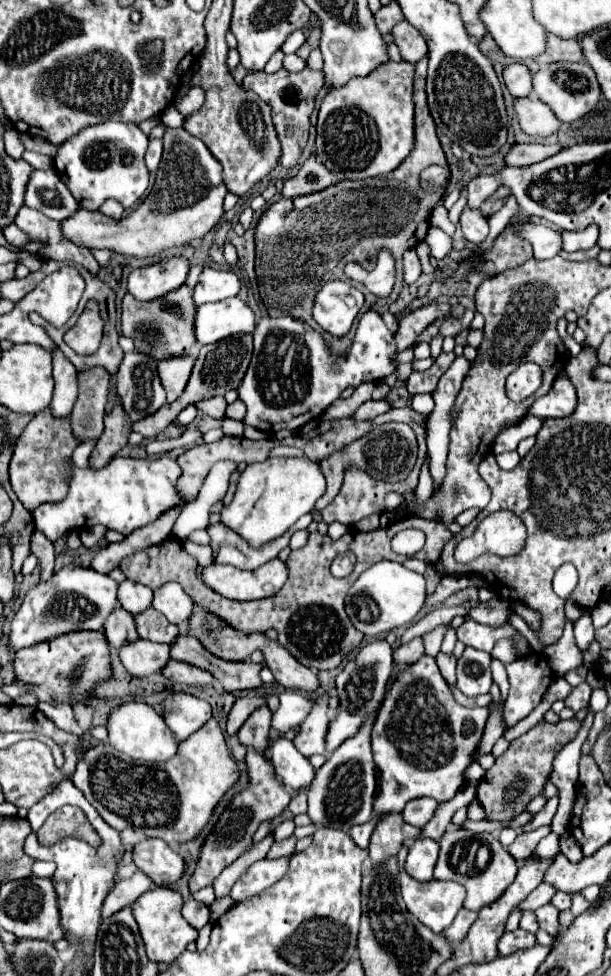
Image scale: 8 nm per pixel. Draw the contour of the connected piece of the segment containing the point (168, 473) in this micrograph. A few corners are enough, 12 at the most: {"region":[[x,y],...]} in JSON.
{"region":[[173,458],[69,460],[69,490],[33,512],[51,542],[123,536],[181,504]]}

